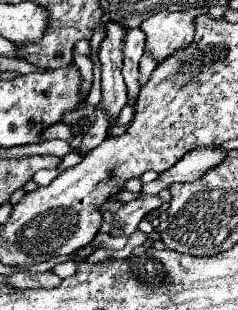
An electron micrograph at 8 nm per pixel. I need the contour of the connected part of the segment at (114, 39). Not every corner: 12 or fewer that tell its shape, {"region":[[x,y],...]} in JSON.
{"region":[[105,23],[99,45],[101,105],[111,125],[127,103],[121,75],[127,27]]}

